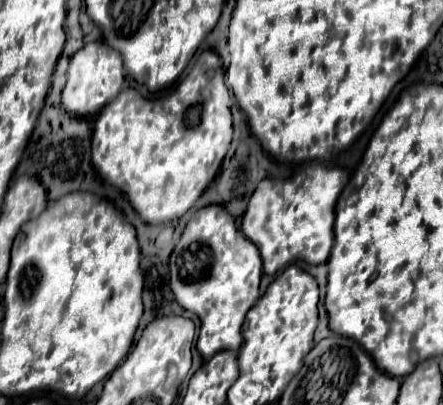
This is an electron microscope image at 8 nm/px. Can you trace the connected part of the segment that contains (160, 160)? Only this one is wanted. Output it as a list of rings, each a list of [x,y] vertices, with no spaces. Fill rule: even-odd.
[[[202,51],[192,71],[168,97],[150,101],[144,99],[136,89],[124,89],[100,111],[92,131],[92,163],[106,183],[126,193],[130,205],[144,223],[158,225],[182,217],[194,205],[194,201],[216,177],[230,141],[232,115],[230,91],[224,83],[224,67],[214,51]]]

